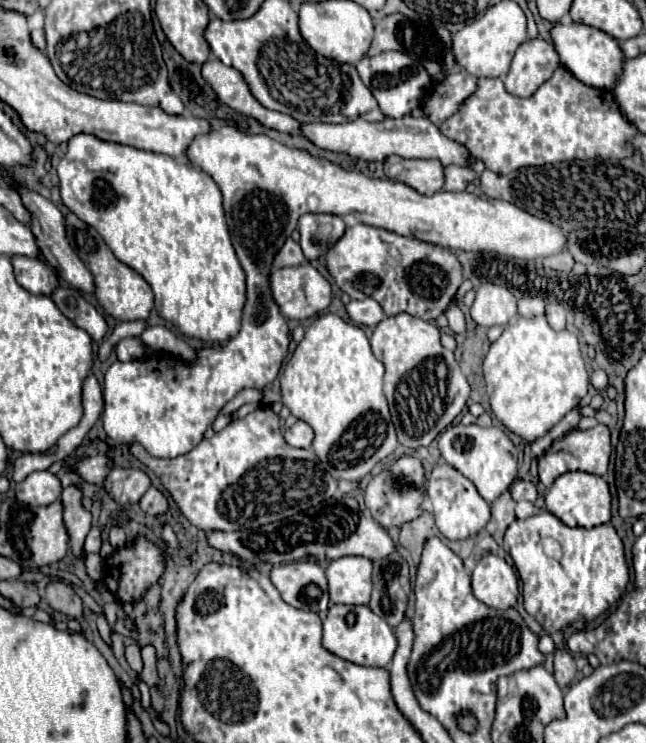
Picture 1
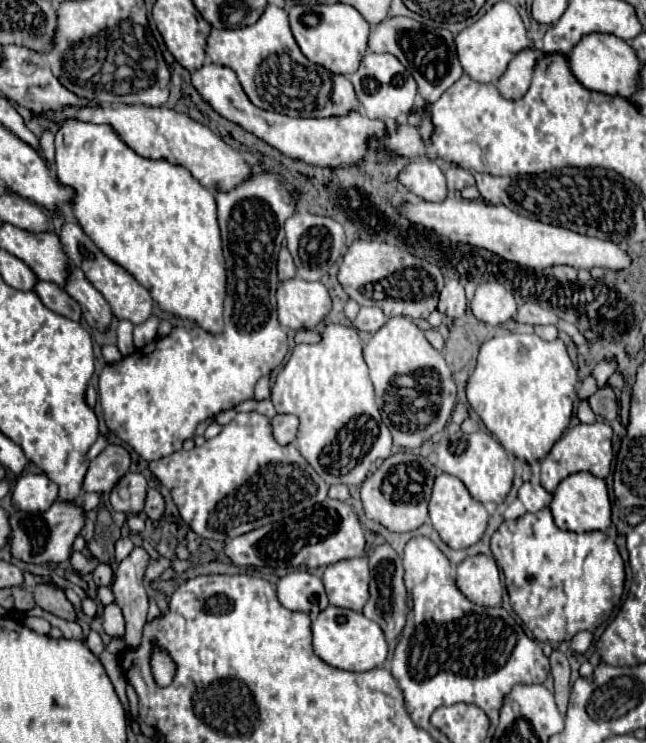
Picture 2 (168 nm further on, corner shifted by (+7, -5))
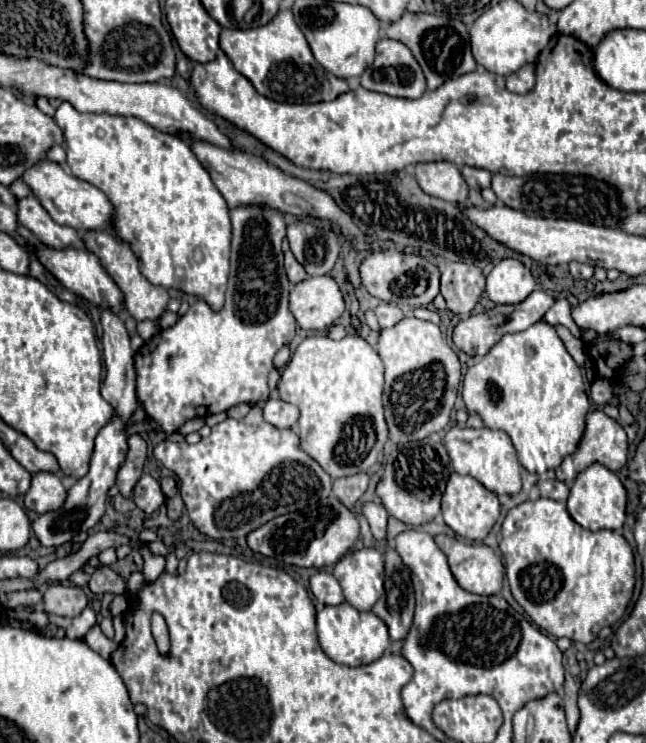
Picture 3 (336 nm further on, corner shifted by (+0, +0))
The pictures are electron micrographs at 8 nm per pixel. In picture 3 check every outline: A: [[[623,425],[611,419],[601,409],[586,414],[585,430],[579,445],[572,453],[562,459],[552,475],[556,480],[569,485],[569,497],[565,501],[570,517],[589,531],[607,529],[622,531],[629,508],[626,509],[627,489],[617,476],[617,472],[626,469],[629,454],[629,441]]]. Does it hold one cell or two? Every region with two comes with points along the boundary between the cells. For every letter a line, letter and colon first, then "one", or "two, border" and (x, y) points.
A: two, border (616, 473), (600, 462), (592, 462), (573, 479), (570, 486)

